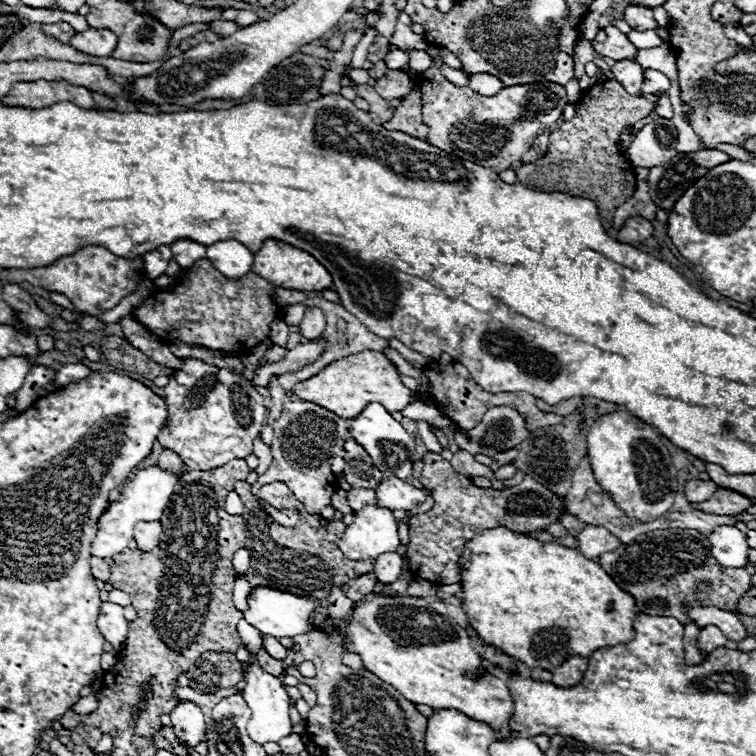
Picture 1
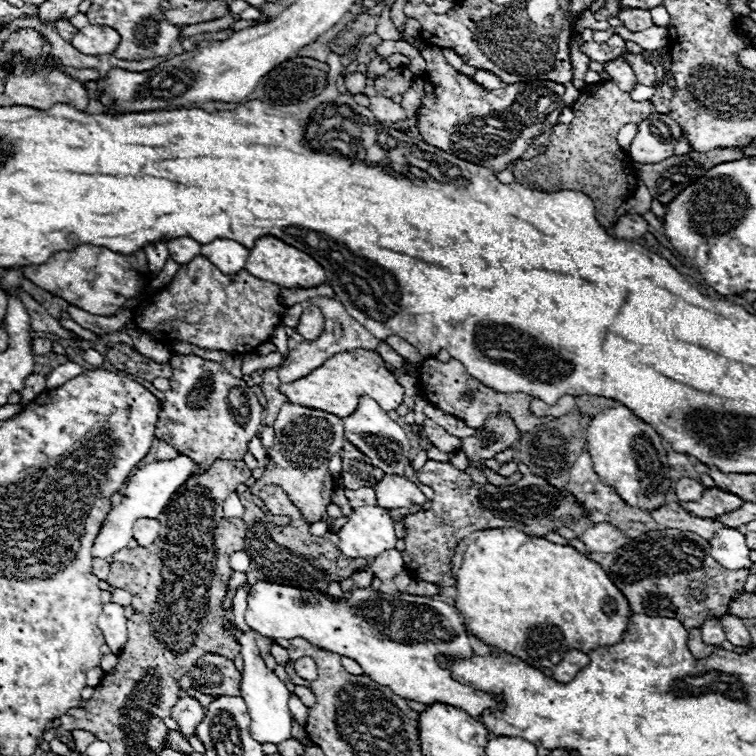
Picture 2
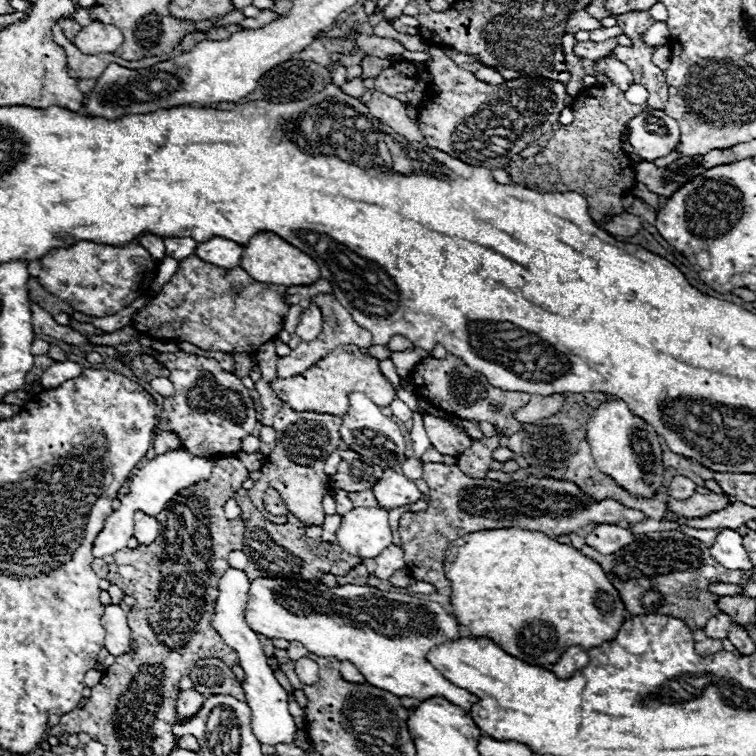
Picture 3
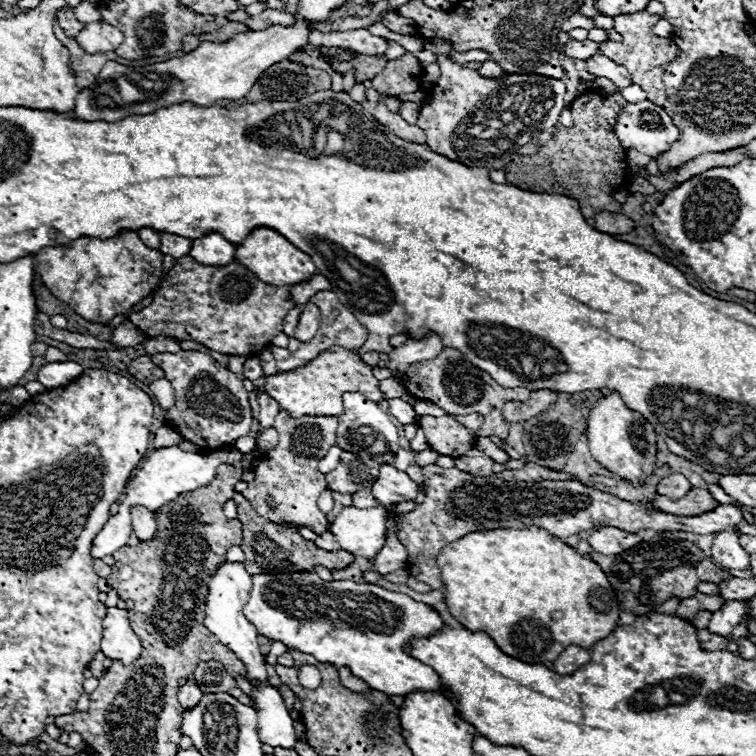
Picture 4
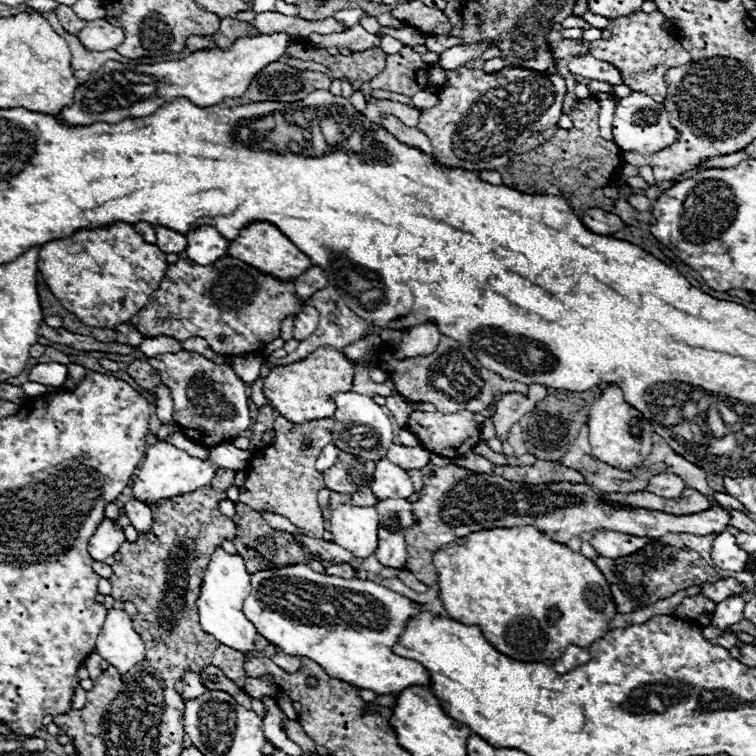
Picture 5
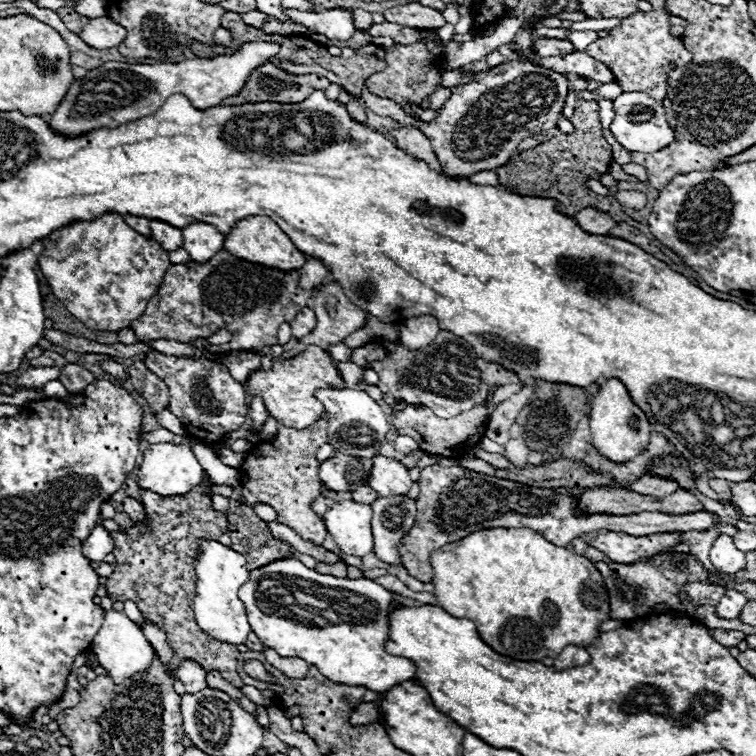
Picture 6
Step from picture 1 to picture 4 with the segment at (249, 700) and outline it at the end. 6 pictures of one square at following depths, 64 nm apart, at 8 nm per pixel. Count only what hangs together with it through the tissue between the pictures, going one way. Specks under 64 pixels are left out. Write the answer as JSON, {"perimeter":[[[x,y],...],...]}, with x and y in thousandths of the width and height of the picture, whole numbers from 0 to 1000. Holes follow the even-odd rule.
{"perimeter":[[[296,743],[288,749],[283,762],[278,765],[278,783],[272,788],[272,817],[270,825],[288,841],[294,852],[299,852],[328,884],[325,897],[328,899],[347,899],[352,902],[352,884],[349,884],[349,868],[341,857],[341,836],[336,825],[331,825],[323,815],[323,799],[331,791],[333,778],[333,762],[325,757],[325,751],[317,743]],[[354,905],[336,907],[336,926],[341,942],[341,971],[349,984],[370,987],[389,992],[392,974],[389,974],[389,952],[381,944],[370,915]]]}

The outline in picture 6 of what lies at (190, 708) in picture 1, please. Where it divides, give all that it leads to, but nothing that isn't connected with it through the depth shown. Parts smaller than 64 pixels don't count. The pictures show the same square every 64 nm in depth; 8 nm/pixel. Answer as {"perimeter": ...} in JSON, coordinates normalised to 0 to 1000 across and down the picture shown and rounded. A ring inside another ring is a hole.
{"perimeter":[[[243,873],[235,881],[233,897],[246,907],[246,915],[265,915],[272,910],[272,886],[257,873]]]}

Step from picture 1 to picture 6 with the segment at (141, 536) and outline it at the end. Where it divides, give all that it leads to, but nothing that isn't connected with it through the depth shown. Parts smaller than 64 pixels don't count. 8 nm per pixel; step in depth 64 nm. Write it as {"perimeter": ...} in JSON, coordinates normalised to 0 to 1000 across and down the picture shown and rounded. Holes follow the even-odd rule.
{"perimeter":[[[172,656],[164,659],[161,672],[164,672],[164,677],[167,677],[177,690],[185,690],[185,688],[190,685],[190,669],[188,669],[188,664],[183,664],[183,661],[172,659]]]}

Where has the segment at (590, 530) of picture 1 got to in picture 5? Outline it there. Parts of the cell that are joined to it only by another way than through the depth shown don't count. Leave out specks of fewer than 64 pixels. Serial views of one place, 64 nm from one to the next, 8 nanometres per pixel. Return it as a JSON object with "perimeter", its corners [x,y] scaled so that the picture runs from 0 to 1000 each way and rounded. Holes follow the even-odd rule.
{"perimeter":[[[796,701],[791,704],[780,720],[788,725],[788,730],[794,735],[802,738],[825,738],[833,735],[844,728],[849,728],[852,722],[857,722],[860,717],[865,717],[865,712],[844,712],[844,709],[833,709],[833,706],[823,706],[823,704],[807,704],[807,701]]]}

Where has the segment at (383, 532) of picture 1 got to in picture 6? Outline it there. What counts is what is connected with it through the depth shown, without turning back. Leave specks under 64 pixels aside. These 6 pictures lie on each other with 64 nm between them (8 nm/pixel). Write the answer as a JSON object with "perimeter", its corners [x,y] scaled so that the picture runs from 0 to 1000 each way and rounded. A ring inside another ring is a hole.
{"perimeter":[[[468,661],[447,664],[429,680],[429,696],[439,714],[447,720],[447,725],[455,733],[476,738],[495,728],[489,688],[492,672]]]}

